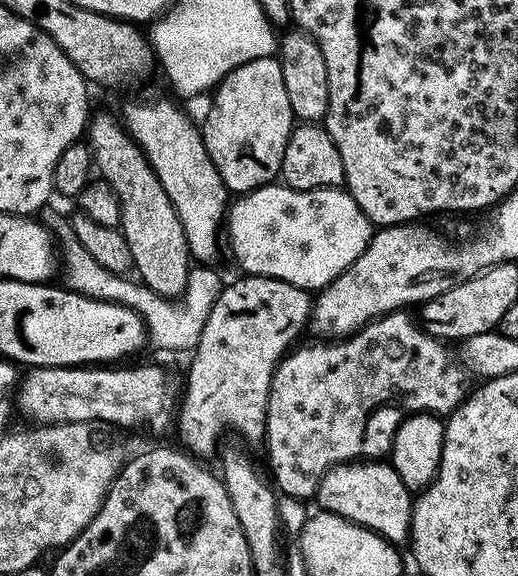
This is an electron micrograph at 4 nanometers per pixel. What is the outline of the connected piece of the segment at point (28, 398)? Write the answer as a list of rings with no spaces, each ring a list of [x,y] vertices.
[[[158,365],[116,368],[120,367],[31,368],[19,382],[17,408],[40,425],[102,421],[119,429],[147,423],[154,433],[166,430],[169,425],[171,428],[178,390],[165,371]]]

